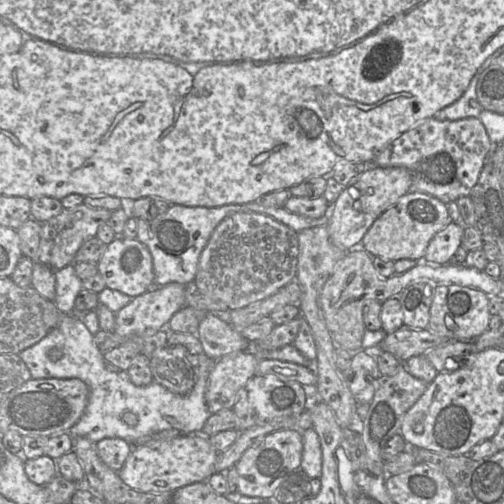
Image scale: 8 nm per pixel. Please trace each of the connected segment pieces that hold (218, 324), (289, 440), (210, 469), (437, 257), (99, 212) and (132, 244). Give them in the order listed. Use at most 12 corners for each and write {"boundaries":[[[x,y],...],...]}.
{"boundaries":[[[207,312],[197,336],[217,361],[248,351],[247,341],[222,316]],[[301,432],[268,434],[235,464],[237,492],[273,503],[300,469]],[[205,435],[133,446],[118,474],[139,492],[174,492],[216,473]],[[450,221],[429,242],[424,259],[444,264],[461,246],[464,227]],[[84,203],[41,223],[38,262],[73,264],[111,212]],[[116,237],[97,267],[107,288],[131,298],[155,287],[151,253]]]}

